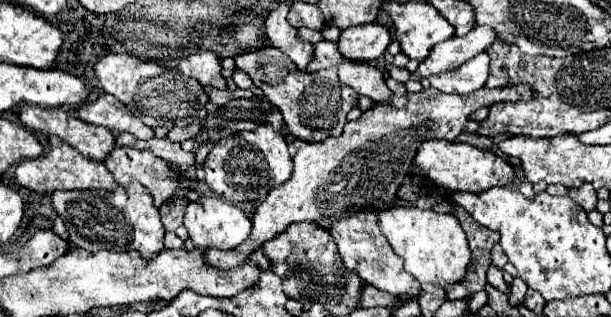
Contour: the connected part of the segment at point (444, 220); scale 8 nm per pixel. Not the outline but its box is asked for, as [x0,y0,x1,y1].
[378,205,470,283]

